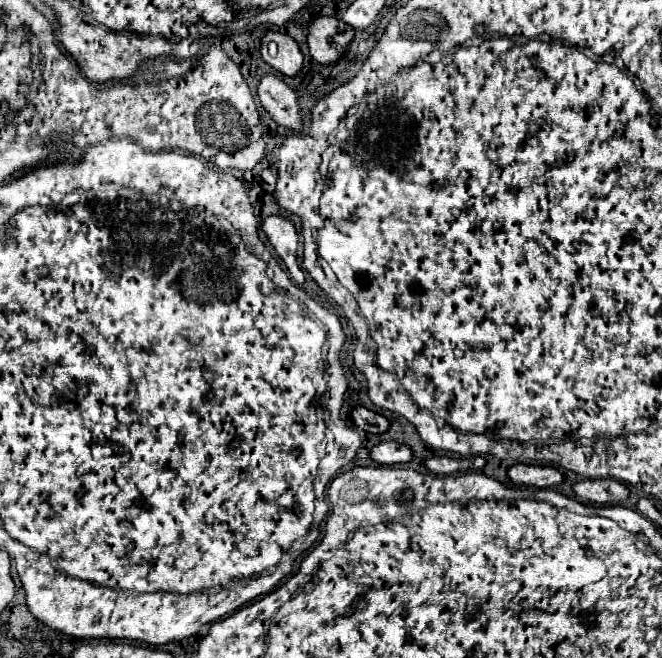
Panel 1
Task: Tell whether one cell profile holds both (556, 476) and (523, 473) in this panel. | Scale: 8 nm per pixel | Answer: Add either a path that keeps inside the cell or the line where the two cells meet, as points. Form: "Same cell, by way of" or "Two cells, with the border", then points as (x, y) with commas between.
Same cell, by way of (539, 475)

